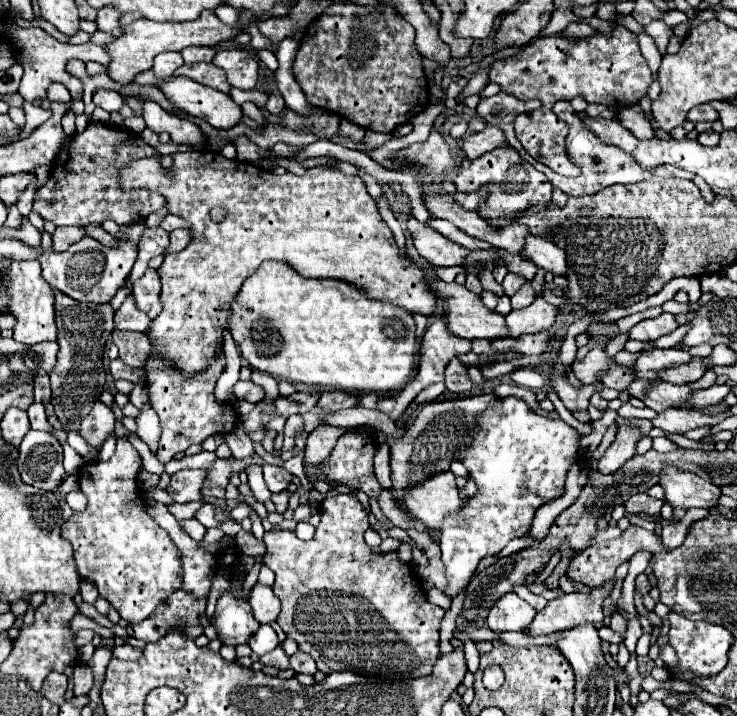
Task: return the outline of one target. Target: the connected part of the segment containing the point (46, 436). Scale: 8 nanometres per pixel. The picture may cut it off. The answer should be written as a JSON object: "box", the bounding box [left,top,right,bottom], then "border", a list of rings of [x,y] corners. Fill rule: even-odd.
{"box":[17,430,65,492],"border":[[[29,430],[19,446],[17,468],[23,482],[55,492],[65,476],[59,442],[49,432]]]}

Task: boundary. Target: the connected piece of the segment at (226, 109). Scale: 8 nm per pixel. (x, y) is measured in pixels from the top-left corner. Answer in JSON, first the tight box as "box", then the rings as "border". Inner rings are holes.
{"box":[159,78,243,130],"border":[[[171,78],[159,88],[177,108],[185,110],[191,116],[203,118],[213,128],[229,130],[243,118],[241,106],[235,104],[229,94],[203,84],[195,84],[189,78]]]}

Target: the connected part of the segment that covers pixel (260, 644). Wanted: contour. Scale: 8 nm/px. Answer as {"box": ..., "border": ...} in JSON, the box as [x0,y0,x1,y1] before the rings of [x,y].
{"box":[247,626,279,656],"border":[[[259,626],[257,632],[251,636],[251,640],[247,642],[251,646],[251,650],[259,656],[271,652],[273,648],[279,646],[279,640],[277,640],[277,634],[271,626]]]}

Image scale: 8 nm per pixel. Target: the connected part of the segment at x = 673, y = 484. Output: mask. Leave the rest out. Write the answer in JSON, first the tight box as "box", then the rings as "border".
{"box":[659,466,721,510],"border":[[[665,466],[659,476],[659,484],[665,490],[665,500],[671,502],[673,508],[713,510],[719,506],[721,488],[713,486],[707,480],[701,480],[691,472],[681,472],[673,466]]]}

